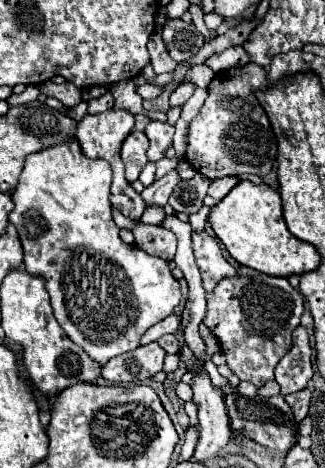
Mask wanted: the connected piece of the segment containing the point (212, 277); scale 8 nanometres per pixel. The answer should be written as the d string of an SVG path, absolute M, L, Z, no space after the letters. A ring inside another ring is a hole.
M192 232L192 248L196 264L202 274L202 286L206 294L214 292L214 286L222 278L236 276L236 268L222 256L218 242L206 232Z

